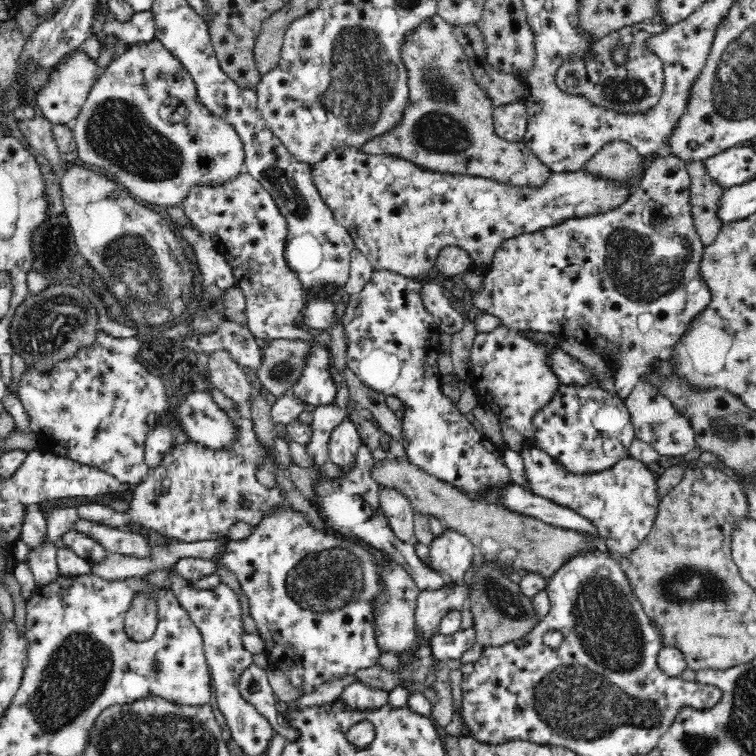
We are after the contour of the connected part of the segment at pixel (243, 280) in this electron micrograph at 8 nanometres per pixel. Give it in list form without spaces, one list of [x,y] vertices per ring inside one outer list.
[[[240,173],[230,182],[215,187],[196,187],[190,196],[186,197],[184,213],[189,217],[198,231],[209,238],[214,248],[225,258],[233,269],[235,282],[242,287],[246,295],[246,323],[251,334],[259,339],[289,339],[312,342],[315,338],[314,331],[305,324],[303,314],[306,308],[306,290],[298,272],[291,270],[286,261],[285,248],[290,236],[288,219],[282,215],[274,197],[261,181],[256,180],[251,174]]]

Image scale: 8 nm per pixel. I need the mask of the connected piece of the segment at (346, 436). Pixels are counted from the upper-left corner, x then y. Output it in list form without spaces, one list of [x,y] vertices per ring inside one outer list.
[[[346,418],[340,426],[337,426],[329,440],[328,461],[342,468],[342,472],[348,473],[352,470],[358,447],[361,445],[360,435],[356,431],[356,426]]]

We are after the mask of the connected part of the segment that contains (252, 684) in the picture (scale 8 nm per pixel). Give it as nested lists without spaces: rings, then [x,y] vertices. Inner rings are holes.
[[[255,663],[250,666],[242,674],[240,691],[242,697],[268,720],[275,732],[279,733],[286,741],[294,740],[298,736],[296,730],[292,730],[282,722],[282,718],[276,710],[278,699],[270,685],[266,669],[262,669]]]

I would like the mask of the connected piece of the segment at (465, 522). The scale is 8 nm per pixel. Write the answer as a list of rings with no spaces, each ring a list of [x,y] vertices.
[[[388,457],[376,461],[372,473],[381,487],[402,491],[411,502],[414,512],[438,518],[446,528],[466,536],[483,555],[508,562],[513,570],[523,569],[549,578],[566,560],[566,556],[586,548],[586,542],[592,543],[576,531],[548,524],[532,515],[526,516],[503,503],[488,503],[472,498],[451,484],[437,480],[406,457]]]

